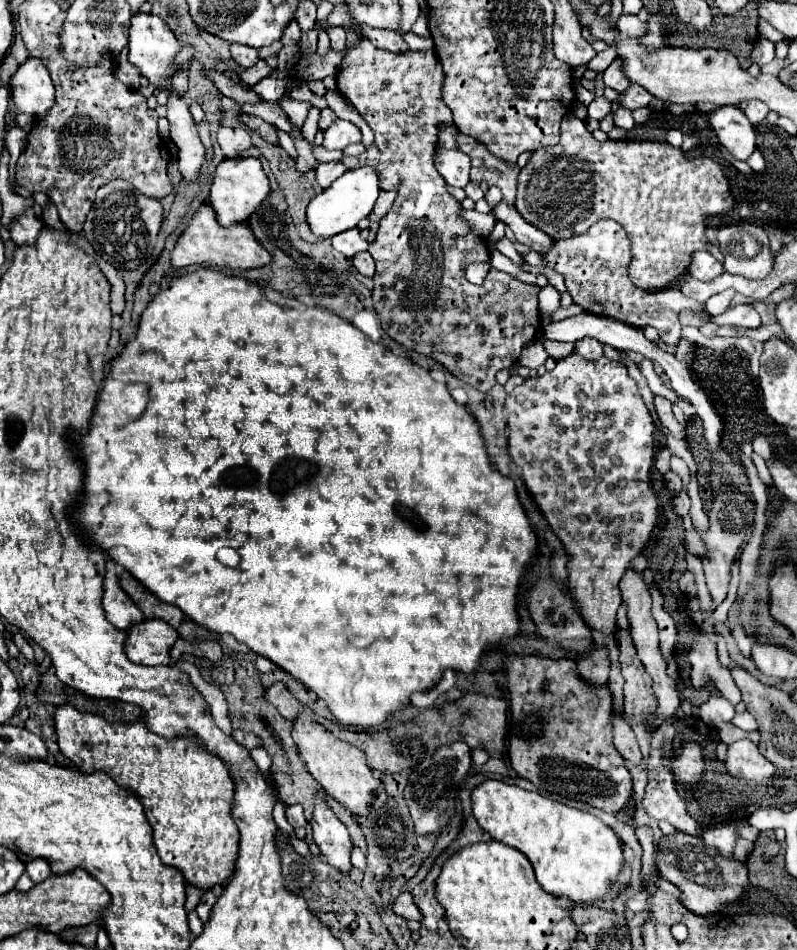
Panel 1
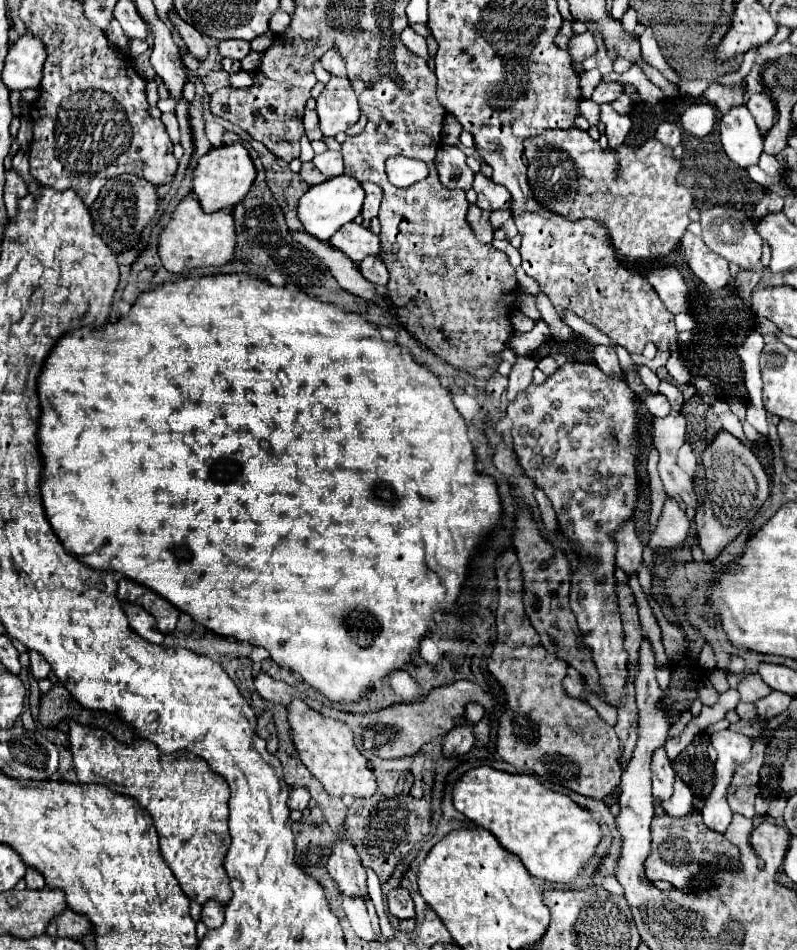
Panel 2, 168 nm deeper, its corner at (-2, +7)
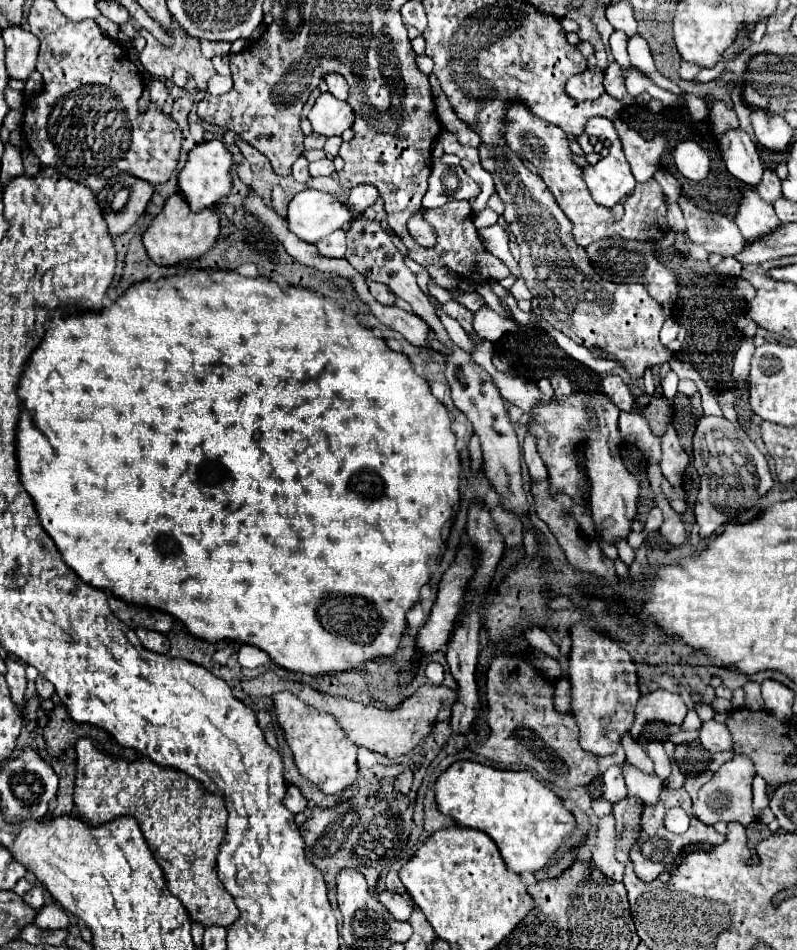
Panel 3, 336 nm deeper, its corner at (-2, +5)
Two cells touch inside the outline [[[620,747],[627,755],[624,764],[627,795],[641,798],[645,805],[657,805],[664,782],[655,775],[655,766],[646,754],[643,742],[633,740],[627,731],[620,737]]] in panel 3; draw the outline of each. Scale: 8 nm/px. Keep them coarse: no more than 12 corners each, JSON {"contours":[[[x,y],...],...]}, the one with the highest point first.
{"contours":[[[629,731],[621,735],[620,747],[626,763],[644,774],[655,774],[643,742],[633,740]],[[624,764],[628,796],[657,805],[664,782]]]}

